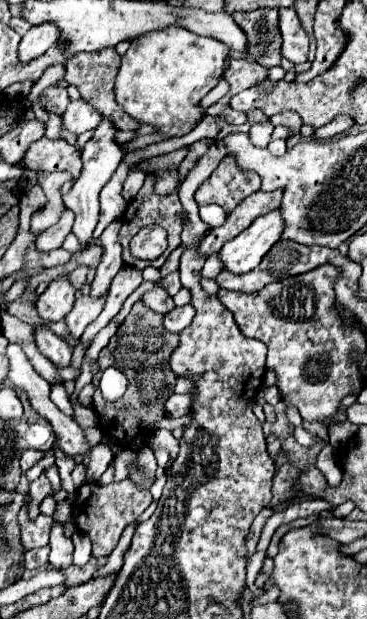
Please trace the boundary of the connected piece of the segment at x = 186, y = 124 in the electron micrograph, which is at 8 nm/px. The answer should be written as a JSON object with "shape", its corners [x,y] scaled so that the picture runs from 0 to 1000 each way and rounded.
{"shape":[[[450,45],[450,52],[411,52],[406,58],[384,58],[384,65],[357,68],[346,87],[330,94],[330,110],[308,139],[313,162],[362,194],[379,200],[422,204],[422,210],[450,223],[504,220],[559,187],[542,168],[608,126],[624,87],[629,78],[619,71],[580,61],[526,58],[526,52],[504,52],[499,45]]]}

